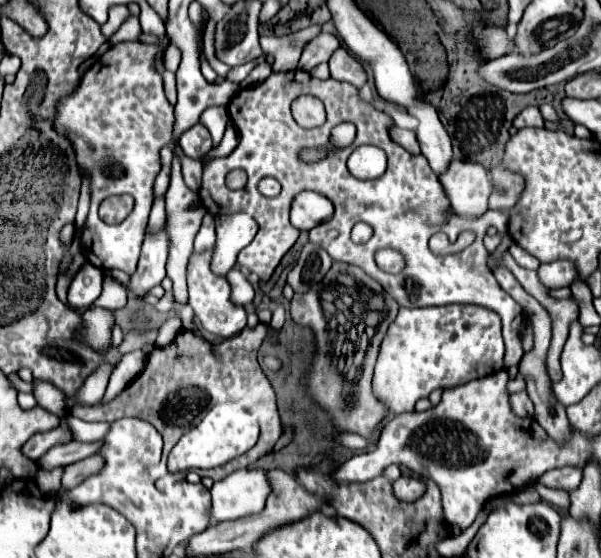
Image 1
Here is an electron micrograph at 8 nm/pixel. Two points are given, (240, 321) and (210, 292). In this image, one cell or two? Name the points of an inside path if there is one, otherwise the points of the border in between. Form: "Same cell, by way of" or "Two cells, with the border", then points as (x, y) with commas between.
Same cell, by way of (224, 308)

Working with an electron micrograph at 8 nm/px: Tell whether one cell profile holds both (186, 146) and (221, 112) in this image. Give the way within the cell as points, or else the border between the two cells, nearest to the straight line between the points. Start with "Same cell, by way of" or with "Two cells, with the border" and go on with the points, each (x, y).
Two cells, with the border (200, 122), (203, 125), (205, 125), (205, 127), (207, 127), (207, 129), (210, 131), (212, 137), (213, 150)

